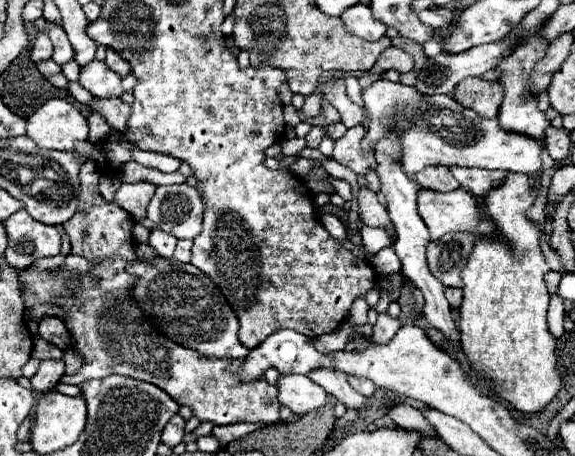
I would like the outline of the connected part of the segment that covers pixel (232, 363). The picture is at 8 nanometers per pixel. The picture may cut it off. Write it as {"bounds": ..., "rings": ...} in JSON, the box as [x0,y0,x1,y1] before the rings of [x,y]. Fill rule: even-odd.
{"bounds":[17,161,281,425],"rings":[[[91,161],[81,165],[79,177],[81,193],[77,215],[63,223],[63,227],[71,241],[71,253],[85,257],[95,263],[95,267],[89,275],[75,277],[77,283],[73,283],[73,287],[65,287],[65,279],[51,275],[51,269],[37,271],[29,267],[17,271],[19,283],[23,283],[21,299],[31,311],[31,321],[27,323],[29,331],[37,335],[43,317],[57,317],[65,323],[73,337],[73,347],[83,357],[85,365],[75,375],[69,375],[69,383],[79,385],[89,379],[119,373],[161,387],[173,397],[173,401],[191,407],[199,421],[211,421],[215,425],[241,421],[277,423],[281,419],[281,405],[277,401],[275,385],[269,385],[263,377],[253,379],[253,383],[241,383],[241,379],[237,379],[237,363],[241,363],[241,359],[205,359],[205,355],[197,355],[197,351],[189,351],[187,347],[165,339],[165,335],[155,333],[149,321],[141,319],[143,311],[133,299],[137,277],[125,271],[127,263],[137,261],[131,235],[133,219],[121,207],[107,203],[97,193],[99,171]]]}

